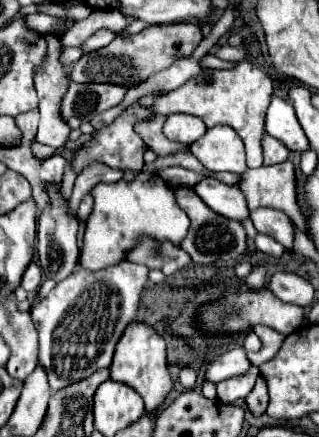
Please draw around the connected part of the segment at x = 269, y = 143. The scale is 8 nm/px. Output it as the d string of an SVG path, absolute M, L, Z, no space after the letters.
M264 133L262 137L262 149L264 149L264 165L276 165L282 163L288 157L288 149L278 139Z

